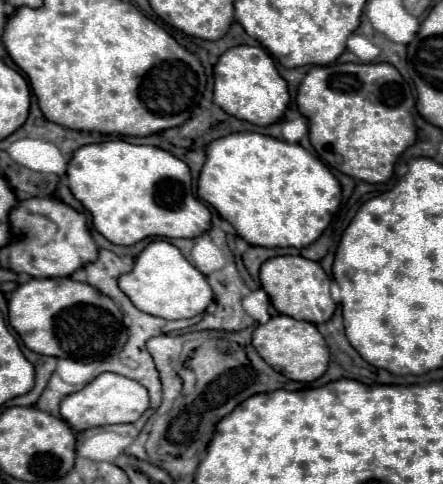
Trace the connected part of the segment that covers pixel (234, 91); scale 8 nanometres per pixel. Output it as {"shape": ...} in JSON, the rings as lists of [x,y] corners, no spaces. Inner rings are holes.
{"shape":[[[234,46],[218,58],[214,66],[214,102],[224,112],[256,126],[268,126],[282,118],[288,100],[286,80],[278,74],[272,56],[262,46]]]}

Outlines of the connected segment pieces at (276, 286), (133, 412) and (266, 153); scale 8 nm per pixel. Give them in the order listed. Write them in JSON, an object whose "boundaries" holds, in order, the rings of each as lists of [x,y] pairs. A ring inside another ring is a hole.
{"boundaries":[[[[274,256],[262,264],[260,282],[274,308],[280,314],[292,316],[296,320],[322,324],[330,320],[336,310],[336,303],[330,296],[331,279],[314,260],[302,256]]],[[[102,372],[82,390],[66,396],[60,402],[60,414],[70,424],[74,432],[84,432],[88,428],[106,426],[106,424],[128,424],[136,422],[148,408],[148,390],[126,376],[114,372]]],[[[236,132],[206,146],[198,196],[212,204],[252,246],[306,248],[330,224],[340,206],[340,184],[328,166],[300,144],[258,132]]]]}

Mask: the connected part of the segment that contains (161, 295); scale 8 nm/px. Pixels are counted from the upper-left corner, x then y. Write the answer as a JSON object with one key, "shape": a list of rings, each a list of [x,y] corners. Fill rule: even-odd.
{"shape":[[[166,240],[150,242],[136,256],[132,272],[118,278],[118,286],[120,290],[124,290],[124,294],[128,294],[138,310],[166,320],[192,318],[196,314],[202,314],[212,302],[212,288],[206,282],[206,276],[198,268],[194,268],[174,244]]]}

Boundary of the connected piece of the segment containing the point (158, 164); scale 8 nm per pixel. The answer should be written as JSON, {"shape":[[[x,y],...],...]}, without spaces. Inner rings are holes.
{"shape":[[[108,140],[100,144],[88,144],[74,152],[68,164],[68,186],[72,194],[92,214],[94,228],[104,234],[110,242],[130,246],[148,236],[160,238],[196,238],[210,228],[210,210],[194,198],[190,168],[172,156],[170,152],[156,146],[130,144],[126,140]]]}

